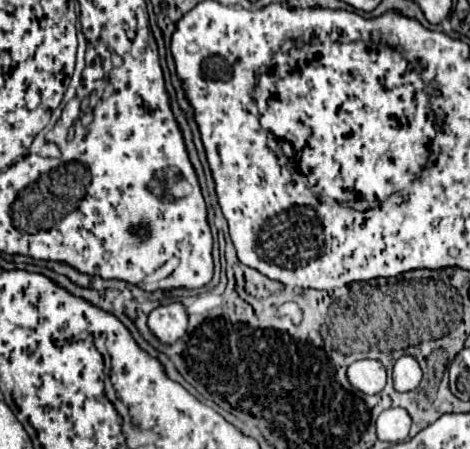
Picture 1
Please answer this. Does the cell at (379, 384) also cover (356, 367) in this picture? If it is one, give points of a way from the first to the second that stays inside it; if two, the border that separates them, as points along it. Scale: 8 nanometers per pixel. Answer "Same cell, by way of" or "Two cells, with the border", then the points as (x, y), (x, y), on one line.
Same cell, by way of (369, 372)

